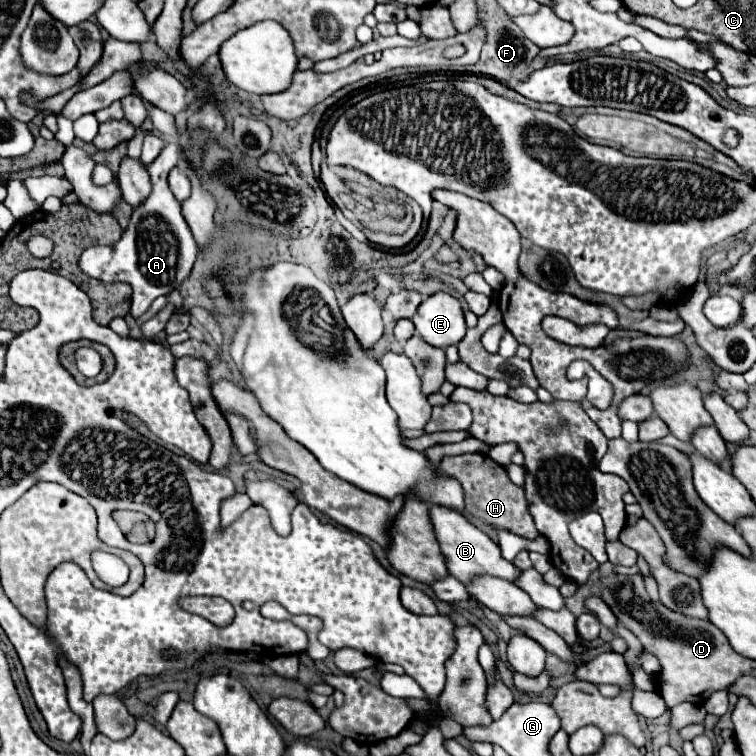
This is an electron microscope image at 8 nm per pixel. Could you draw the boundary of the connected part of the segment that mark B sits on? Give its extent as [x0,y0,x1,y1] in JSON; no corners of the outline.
[429,505,519,583]

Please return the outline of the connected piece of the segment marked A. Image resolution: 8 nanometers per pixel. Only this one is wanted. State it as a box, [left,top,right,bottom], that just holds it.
[79,135,199,317]

